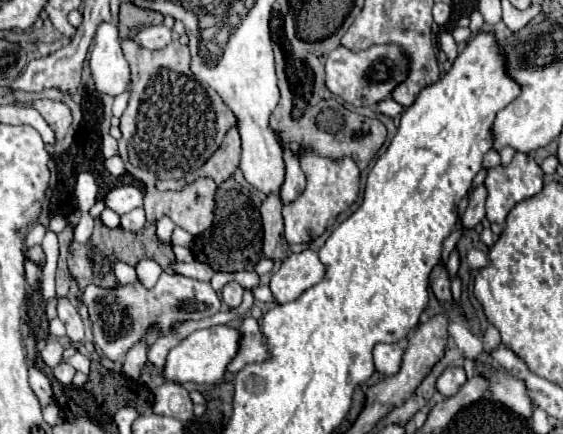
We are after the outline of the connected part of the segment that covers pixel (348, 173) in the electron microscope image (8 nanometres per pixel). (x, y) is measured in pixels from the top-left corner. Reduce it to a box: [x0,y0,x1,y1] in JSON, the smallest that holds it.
[283,148,359,244]

